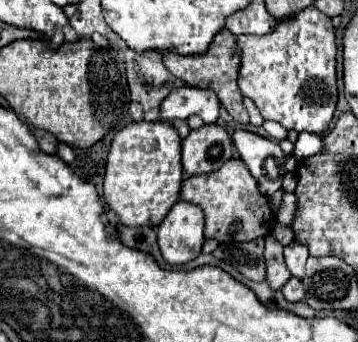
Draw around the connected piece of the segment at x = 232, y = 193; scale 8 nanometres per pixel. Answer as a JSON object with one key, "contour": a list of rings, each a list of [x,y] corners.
{"contour":[[[229,158],[219,170],[209,174],[197,174],[189,176],[181,184],[181,200],[199,204],[205,212],[205,238],[215,238],[217,242],[249,242],[257,236],[263,236],[267,232],[267,226],[271,222],[269,218],[269,200],[257,190],[257,182],[249,174],[245,162],[241,158]]]}

